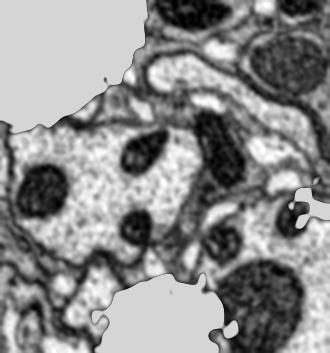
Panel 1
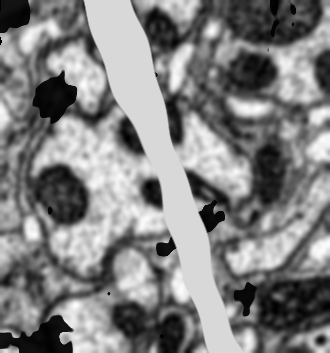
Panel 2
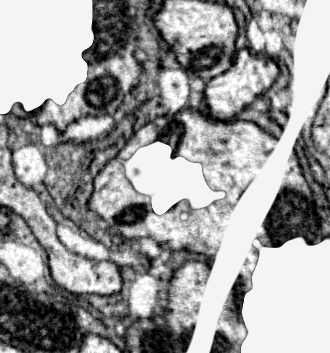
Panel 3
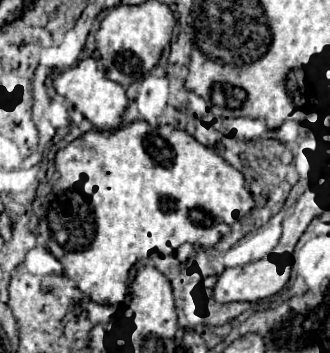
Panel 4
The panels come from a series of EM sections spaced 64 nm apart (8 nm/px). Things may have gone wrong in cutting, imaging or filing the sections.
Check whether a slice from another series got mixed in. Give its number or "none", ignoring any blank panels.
none

